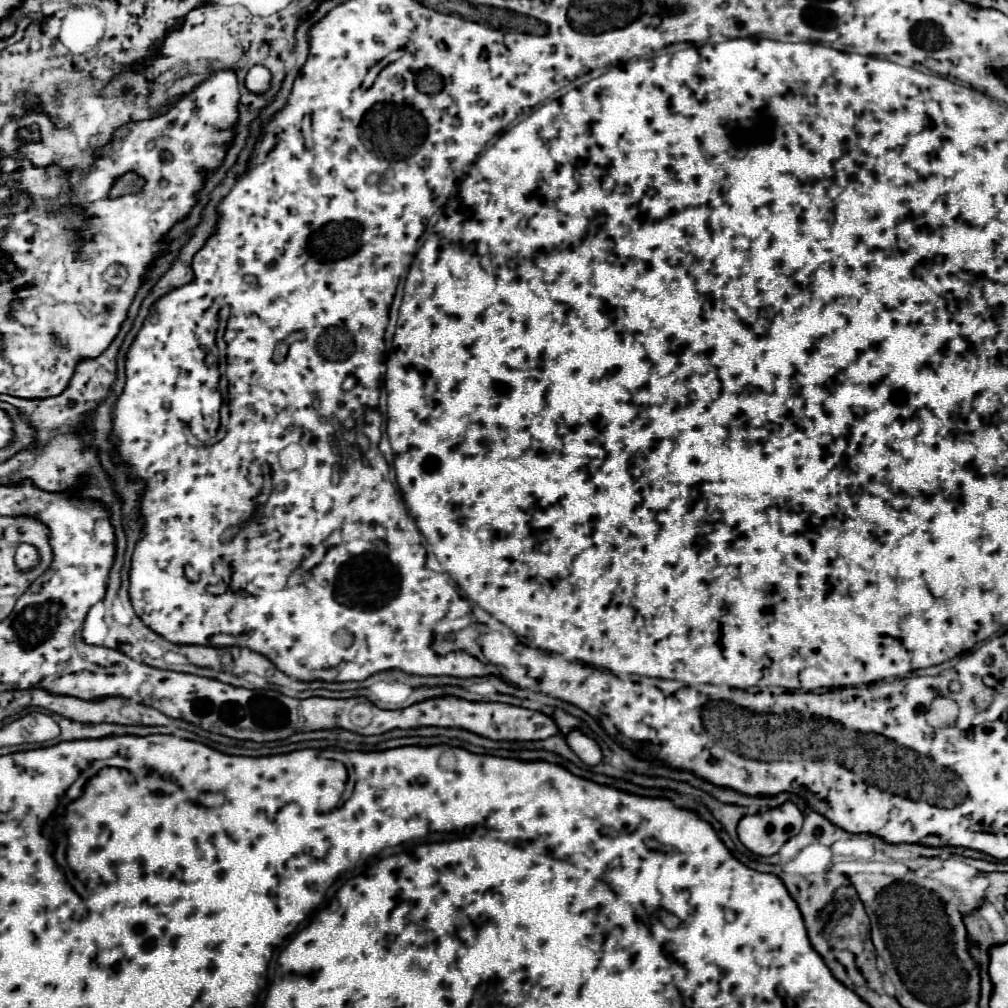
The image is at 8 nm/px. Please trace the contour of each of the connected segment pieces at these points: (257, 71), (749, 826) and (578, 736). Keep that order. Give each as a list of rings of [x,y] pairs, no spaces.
[[[254,65],[254,67],[248,71],[244,83],[246,83],[246,89],[248,89],[250,93],[254,93],[254,95],[262,95],[262,93],[266,93],[266,91],[270,89],[272,75],[270,75],[270,71],[268,71],[266,67],[262,67],[262,65]]]
[[[786,801],[764,813],[746,815],[738,823],[738,837],[752,853],[768,857],[802,829],[802,813],[792,801]]]
[[[576,727],[576,729],[570,729],[564,739],[566,739],[568,747],[570,747],[586,765],[596,765],[596,763],[600,763],[602,751],[600,751],[598,743],[596,743],[592,737],[588,737],[582,729],[578,729],[578,727]]]

